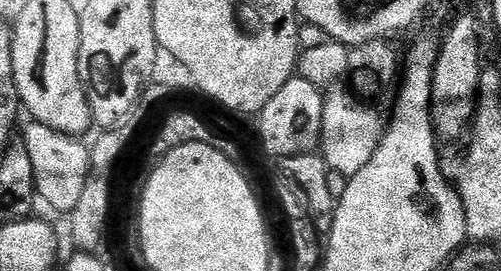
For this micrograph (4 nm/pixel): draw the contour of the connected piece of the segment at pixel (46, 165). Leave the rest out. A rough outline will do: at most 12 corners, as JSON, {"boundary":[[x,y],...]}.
{"boundary":[[38,121],[21,139],[38,198],[72,214],[90,146]]}

